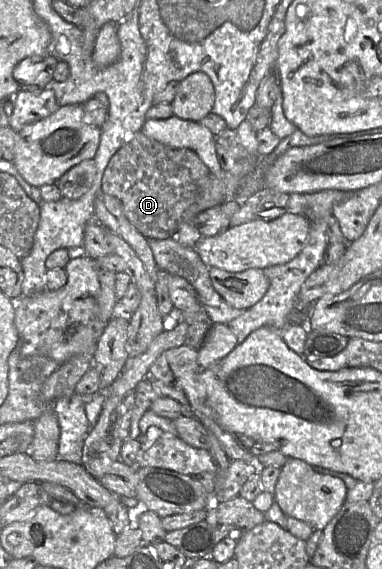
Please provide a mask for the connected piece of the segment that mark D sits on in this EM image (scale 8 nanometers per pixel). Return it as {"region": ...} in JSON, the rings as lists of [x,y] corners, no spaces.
{"region":[[[140,131],[111,157],[103,174],[101,192],[121,201],[127,219],[147,239],[169,239],[175,235],[184,211],[193,202],[197,181],[209,173],[208,167],[193,150],[164,145]]]}

